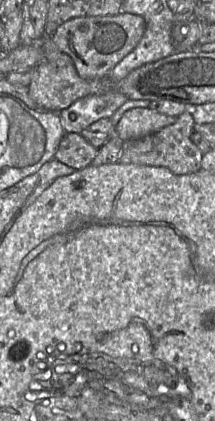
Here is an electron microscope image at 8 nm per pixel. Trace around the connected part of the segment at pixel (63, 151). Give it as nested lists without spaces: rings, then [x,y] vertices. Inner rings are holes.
[[[65,133],[53,158],[74,170],[80,170],[91,164],[97,152],[98,149],[79,133]]]

